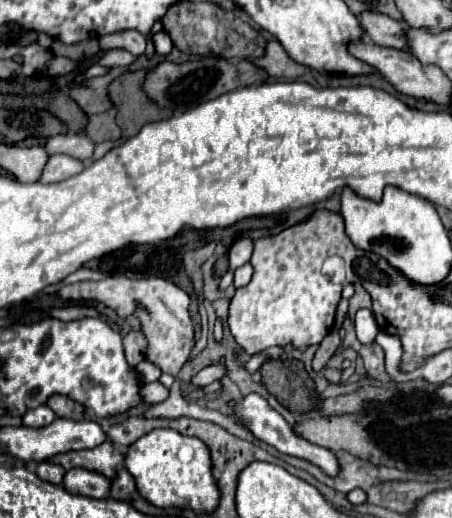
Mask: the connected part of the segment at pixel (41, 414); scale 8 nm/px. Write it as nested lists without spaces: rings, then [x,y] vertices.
[[[41,405],[37,409],[29,409],[23,415],[23,425],[25,427],[43,427],[43,425],[49,425],[53,419],[55,419],[55,413],[47,405]]]

